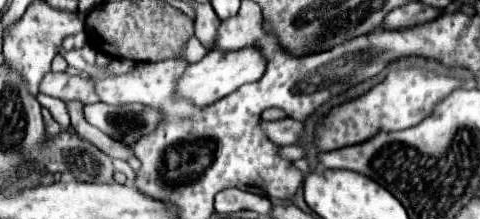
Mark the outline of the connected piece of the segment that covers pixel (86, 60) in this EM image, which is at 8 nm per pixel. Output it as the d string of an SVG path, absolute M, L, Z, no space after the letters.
M60 48L58 54L64 56L64 60L68 62L68 66L74 66L74 68L78 68L82 72L88 72L88 74L94 72L94 56L96 56L96 50L92 50L92 48L64 50L64 48Z

